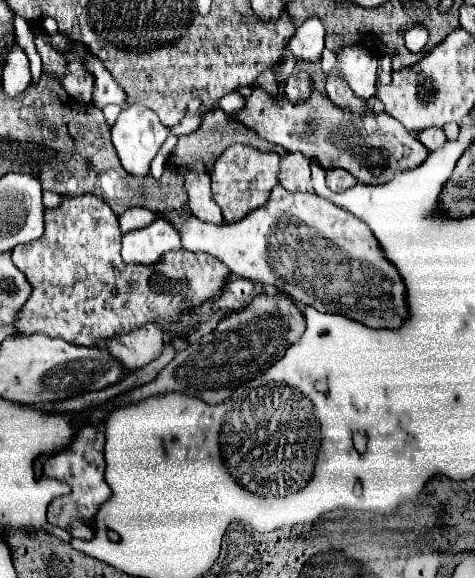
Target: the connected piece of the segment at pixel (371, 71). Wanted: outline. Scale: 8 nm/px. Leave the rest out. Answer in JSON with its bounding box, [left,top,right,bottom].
[321,45,379,99]

